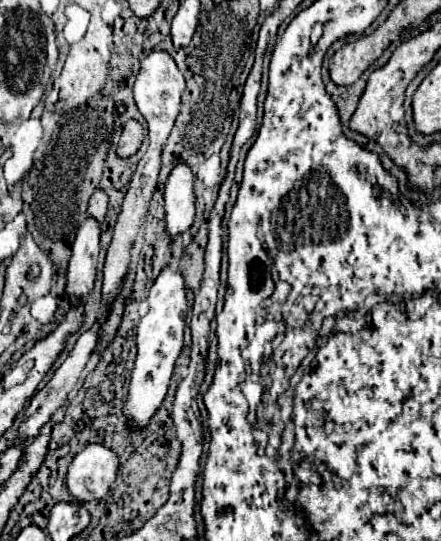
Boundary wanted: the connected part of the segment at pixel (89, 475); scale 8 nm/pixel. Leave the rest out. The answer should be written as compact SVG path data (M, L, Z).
M87 444L69 464L67 486L77 502L101 500L113 484L119 470L119 458L103 444Z

